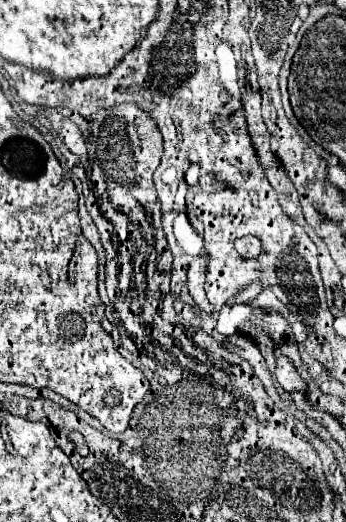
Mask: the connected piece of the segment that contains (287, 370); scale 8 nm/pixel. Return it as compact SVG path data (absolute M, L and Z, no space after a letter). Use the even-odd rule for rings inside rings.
M280 356L278 358L278 368L276 368L276 380L278 384L286 390L286 392L294 392L294 390L306 390L306 380L302 380L302 376L298 374L296 366L286 358Z

